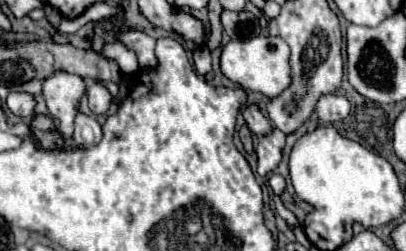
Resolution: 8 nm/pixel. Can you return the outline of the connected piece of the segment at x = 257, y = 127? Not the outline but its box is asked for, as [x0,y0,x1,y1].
[243,106,273,136]

